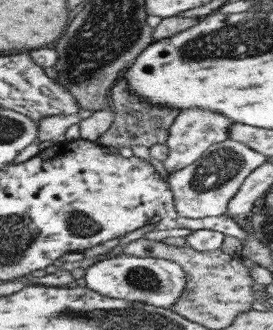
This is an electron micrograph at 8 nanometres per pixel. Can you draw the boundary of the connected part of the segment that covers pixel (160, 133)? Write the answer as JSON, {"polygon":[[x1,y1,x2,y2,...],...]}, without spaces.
{"polygon":[[124,73,113,87,111,97,116,117,111,128,98,140,103,146,117,149,145,146,150,149,153,145,166,144,173,121,177,119,177,115,180,115,179,112,167,108,159,109,158,106,141,102,128,91,128,83]]}

